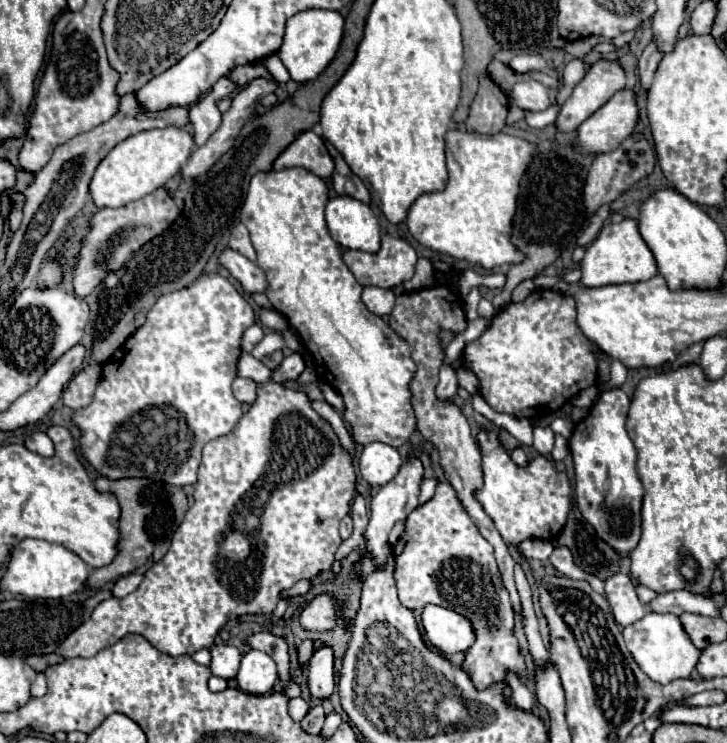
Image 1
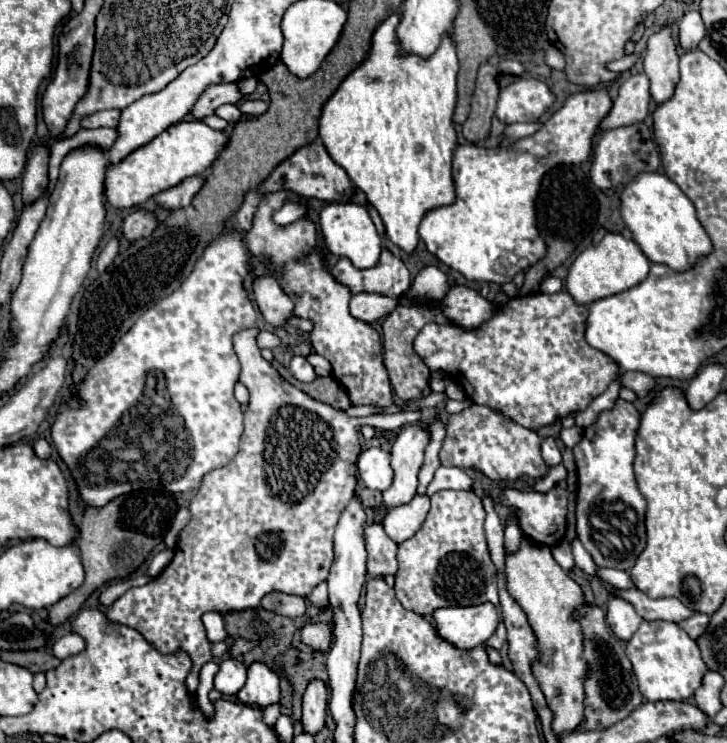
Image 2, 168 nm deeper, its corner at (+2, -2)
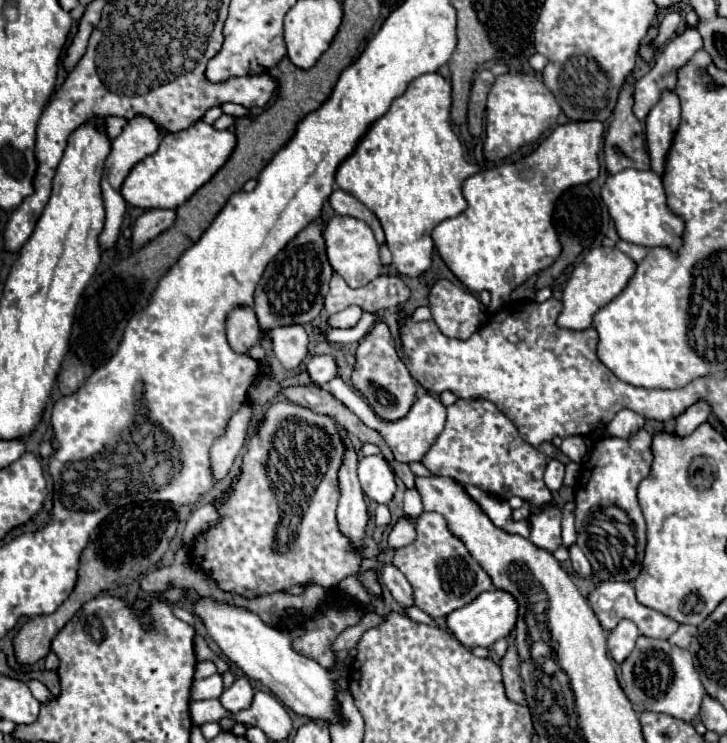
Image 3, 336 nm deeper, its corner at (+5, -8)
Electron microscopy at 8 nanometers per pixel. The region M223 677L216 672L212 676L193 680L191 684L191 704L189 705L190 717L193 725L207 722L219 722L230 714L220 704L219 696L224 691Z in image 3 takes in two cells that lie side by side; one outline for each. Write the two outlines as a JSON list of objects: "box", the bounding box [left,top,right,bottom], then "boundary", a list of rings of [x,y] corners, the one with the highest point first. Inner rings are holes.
[{"box":[191,672,224,701],"boundary":[[[218,672],[200,680],[194,679],[191,684],[191,701],[219,699],[224,691],[222,679]]]},{"box":[189,699,230,727],"boundary":[[[219,699],[191,701],[189,711],[193,725],[198,725],[198,727],[207,722],[217,723],[222,718],[230,715],[220,704]]]}]

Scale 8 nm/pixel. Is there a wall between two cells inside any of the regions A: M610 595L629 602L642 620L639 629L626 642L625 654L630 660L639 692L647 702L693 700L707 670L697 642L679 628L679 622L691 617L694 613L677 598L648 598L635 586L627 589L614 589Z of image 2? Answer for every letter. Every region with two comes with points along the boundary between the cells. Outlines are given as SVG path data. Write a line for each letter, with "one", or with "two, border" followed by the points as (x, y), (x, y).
A: two, border (644, 621), (666, 620), (677, 624)

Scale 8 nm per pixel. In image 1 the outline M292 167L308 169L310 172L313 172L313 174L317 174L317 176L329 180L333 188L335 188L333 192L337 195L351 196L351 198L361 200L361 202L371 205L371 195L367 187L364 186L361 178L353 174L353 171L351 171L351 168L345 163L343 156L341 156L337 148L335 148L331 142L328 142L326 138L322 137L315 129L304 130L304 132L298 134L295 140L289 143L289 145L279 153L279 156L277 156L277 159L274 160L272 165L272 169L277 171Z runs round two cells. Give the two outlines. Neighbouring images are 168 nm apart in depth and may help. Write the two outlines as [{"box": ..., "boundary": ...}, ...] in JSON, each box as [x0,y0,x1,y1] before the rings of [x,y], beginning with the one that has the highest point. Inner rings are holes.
[{"box":[272,130,334,179],"boundary":[[[304,130],[298,134],[295,140],[279,153],[272,165],[272,169],[277,171],[292,167],[305,168],[321,178],[330,179],[334,162],[317,130]]]},{"box":[322,137,371,205],"boundary":[[[322,137],[322,139],[334,162],[332,176],[329,179],[333,188],[335,188],[333,192],[337,195],[351,196],[351,198],[361,200],[361,202],[371,205],[371,195],[367,187],[364,186],[361,178],[353,174],[353,171],[351,171],[351,168],[345,163],[343,156],[341,156],[337,148],[335,148],[331,142],[328,142],[326,138]]]}]

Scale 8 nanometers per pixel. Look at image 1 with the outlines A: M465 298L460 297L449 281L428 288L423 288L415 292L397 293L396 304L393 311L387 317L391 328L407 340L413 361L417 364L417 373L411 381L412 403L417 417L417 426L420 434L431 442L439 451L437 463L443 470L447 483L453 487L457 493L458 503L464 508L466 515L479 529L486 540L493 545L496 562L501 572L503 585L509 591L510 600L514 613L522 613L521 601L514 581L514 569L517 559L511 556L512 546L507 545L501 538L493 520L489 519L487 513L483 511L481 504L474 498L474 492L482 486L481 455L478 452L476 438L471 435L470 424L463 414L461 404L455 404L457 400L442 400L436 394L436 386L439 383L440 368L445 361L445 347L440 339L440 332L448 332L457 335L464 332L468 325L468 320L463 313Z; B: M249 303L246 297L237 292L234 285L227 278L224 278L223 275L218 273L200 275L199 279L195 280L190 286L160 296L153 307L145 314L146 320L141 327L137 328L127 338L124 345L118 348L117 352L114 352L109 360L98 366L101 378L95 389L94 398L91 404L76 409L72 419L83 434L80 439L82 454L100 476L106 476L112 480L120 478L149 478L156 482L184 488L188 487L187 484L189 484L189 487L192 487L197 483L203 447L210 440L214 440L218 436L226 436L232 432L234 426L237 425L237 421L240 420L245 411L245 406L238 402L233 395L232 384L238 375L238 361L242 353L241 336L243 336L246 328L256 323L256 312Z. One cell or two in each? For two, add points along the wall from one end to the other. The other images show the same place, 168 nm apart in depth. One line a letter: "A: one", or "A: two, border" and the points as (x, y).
A: one
B: one

